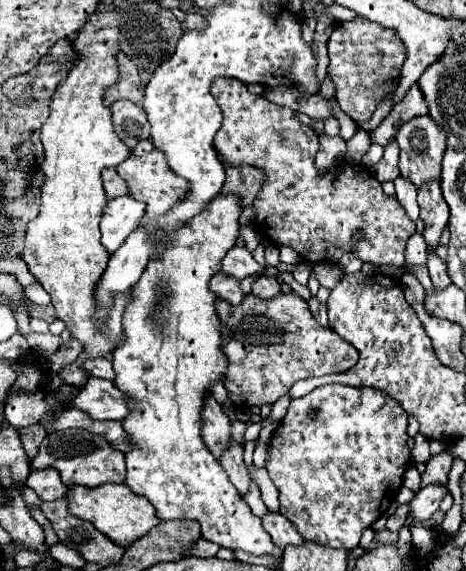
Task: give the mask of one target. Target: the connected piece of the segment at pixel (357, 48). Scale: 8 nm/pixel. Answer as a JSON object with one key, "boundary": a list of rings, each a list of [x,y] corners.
{"boundary":[[[363,17],[339,23],[329,37],[331,63],[327,69],[337,85],[339,107],[357,123],[371,119],[377,105],[397,89],[405,57],[407,51],[403,51],[403,43],[399,43],[395,31]]]}

